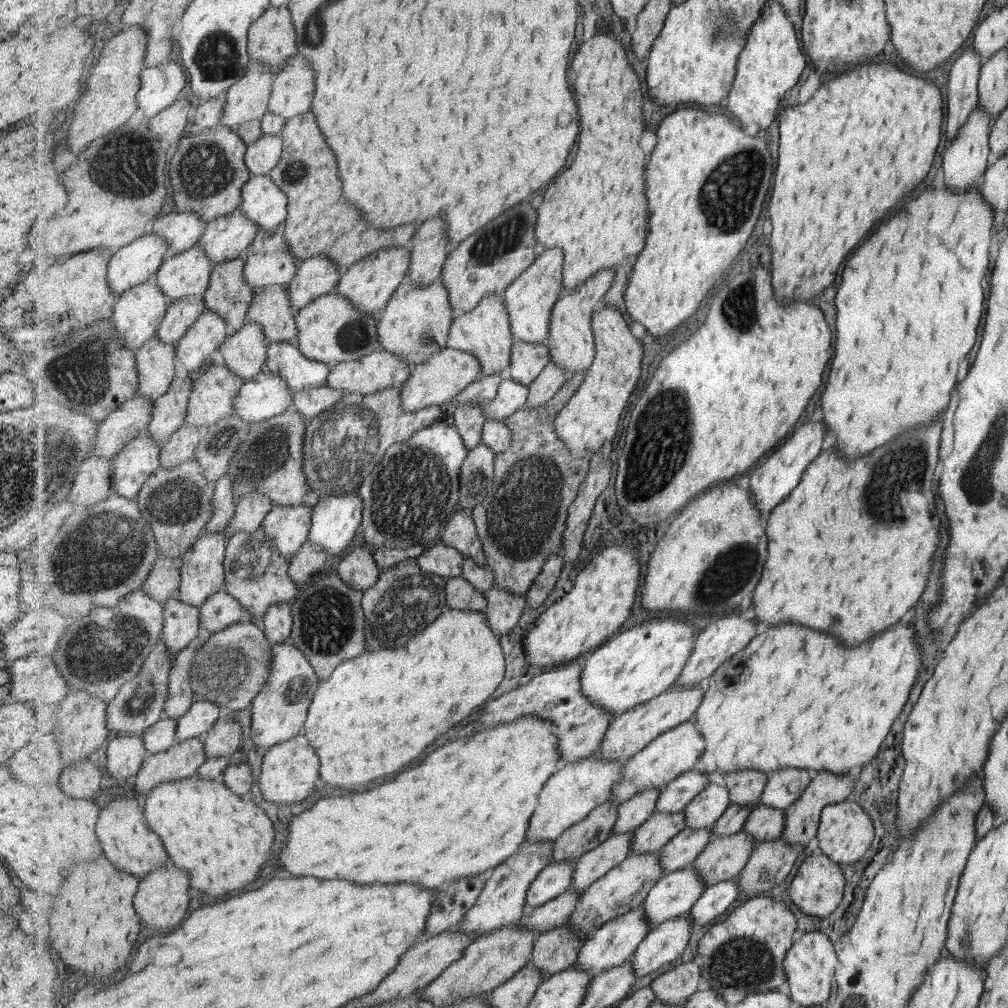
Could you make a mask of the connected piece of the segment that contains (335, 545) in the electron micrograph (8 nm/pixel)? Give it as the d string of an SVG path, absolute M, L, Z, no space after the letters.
M357 492L321 497L314 506L308 541L324 546L331 556L343 552L362 528L365 504Z

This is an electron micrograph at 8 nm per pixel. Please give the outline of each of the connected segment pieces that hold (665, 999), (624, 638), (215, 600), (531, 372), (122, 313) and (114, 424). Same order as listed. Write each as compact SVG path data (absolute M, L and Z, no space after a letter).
M692 960L658 976L651 987L665 1005L685 1005L690 996L703 988L702 976L699 960Z
M669 613L655 614L649 622L643 622L641 626L635 626L633 630L614 635L584 657L584 669L581 675L582 693L590 702L600 704L608 712L619 717L628 710L661 696L675 684L693 652L699 635L700 633L695 636L695 628L684 618L669 617Z
M225 590L211 595L201 608L201 631L206 629L211 634L230 628L235 622L241 622L241 618L247 614L239 598Z
M516 340L511 348L511 367L507 374L515 382L530 387L551 362L549 348L547 342Z
M155 279L138 284L121 294L110 320L113 320L118 337L124 342L127 350L138 351L140 346L158 334L159 327L170 309L169 303L168 296Z
M137 396L109 414L98 427L93 455L108 459L112 463L115 456L150 426L154 403L149 397Z

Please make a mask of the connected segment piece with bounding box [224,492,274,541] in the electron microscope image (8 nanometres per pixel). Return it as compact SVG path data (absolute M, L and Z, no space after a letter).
M249 492L239 499L235 518L224 531L230 541L234 541L239 531L247 534L262 526L267 515L274 508L271 497L265 493Z

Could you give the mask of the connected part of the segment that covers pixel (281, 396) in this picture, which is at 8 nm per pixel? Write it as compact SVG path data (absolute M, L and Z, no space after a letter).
M266 369L244 382L234 400L235 416L241 416L243 422L260 424L292 410L296 404L294 395L287 380Z

